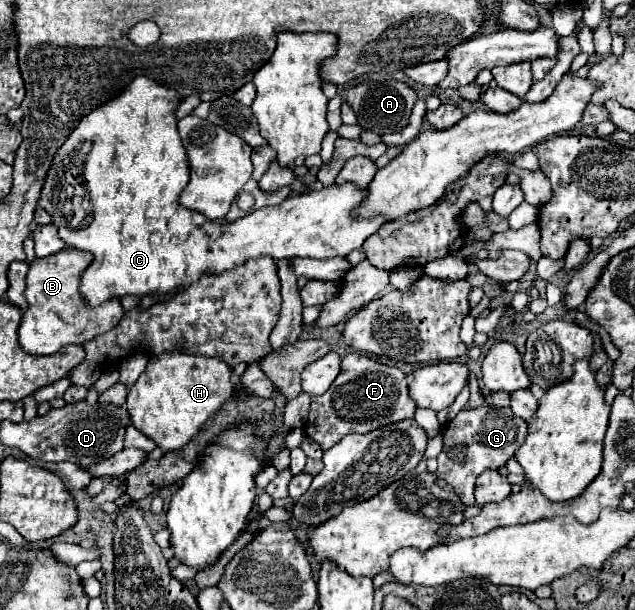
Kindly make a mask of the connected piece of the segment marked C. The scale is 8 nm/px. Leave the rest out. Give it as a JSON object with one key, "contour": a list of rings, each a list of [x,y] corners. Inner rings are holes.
{"contour":[[[137,76],[117,98],[97,106],[91,114],[87,114],[55,154],[41,190],[39,206],[51,214],[53,224],[59,228],[59,236],[67,246],[93,254],[93,262],[81,274],[79,282],[81,298],[89,308],[129,294],[137,298],[169,298],[195,284],[203,274],[221,274],[225,270],[233,270],[245,264],[249,258],[271,256],[275,260],[283,260],[295,256],[345,256],[359,248],[365,238],[375,234],[385,224],[381,216],[369,220],[351,220],[351,212],[355,206],[359,206],[365,192],[353,184],[333,184],[309,194],[291,196],[277,206],[259,208],[237,220],[213,222],[213,234],[207,234],[203,230],[207,218],[201,212],[191,212],[179,204],[179,194],[189,182],[189,162],[177,132],[177,120],[173,116],[179,100],[181,98],[175,90],[161,86],[151,78]],[[81,140],[89,140],[89,144],[93,144],[93,148],[89,148],[89,156],[85,156],[85,172],[81,172],[81,180],[77,180],[77,184],[61,184],[61,160],[65,160],[65,156],[69,156],[69,152],[73,152]]]}

